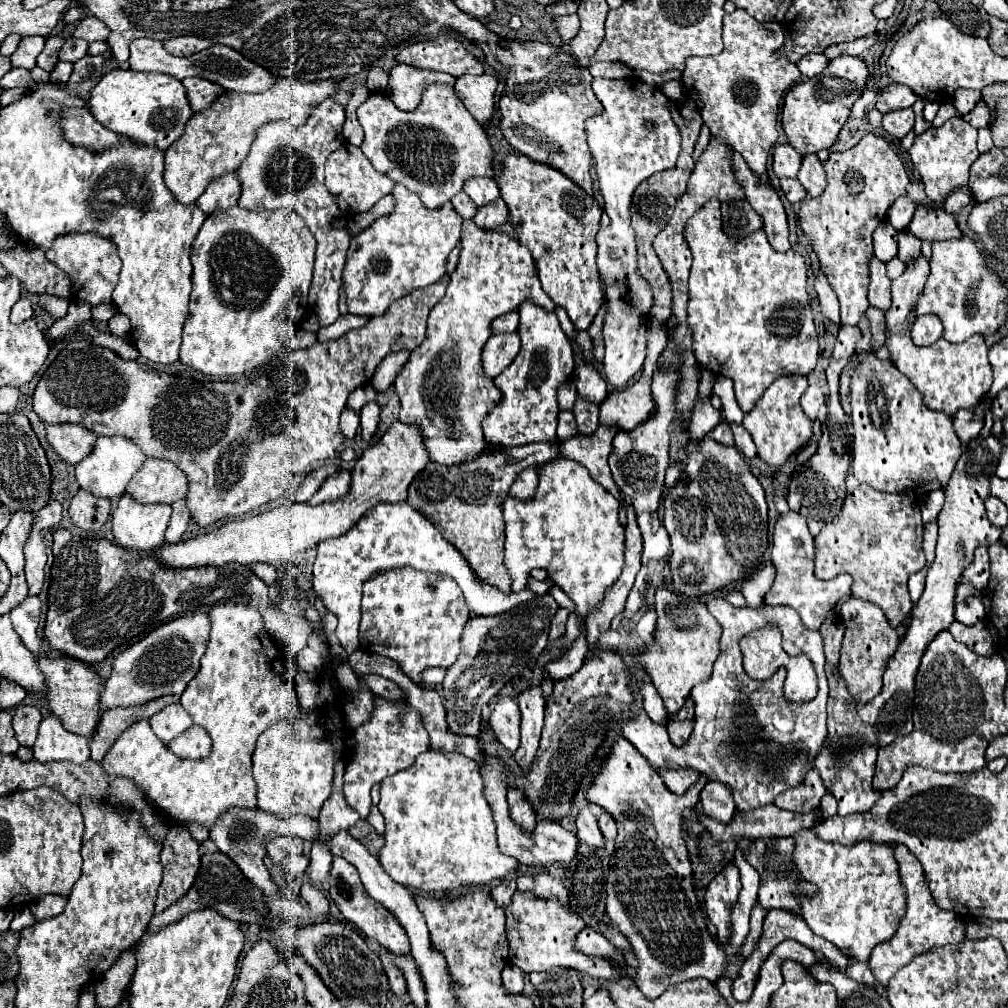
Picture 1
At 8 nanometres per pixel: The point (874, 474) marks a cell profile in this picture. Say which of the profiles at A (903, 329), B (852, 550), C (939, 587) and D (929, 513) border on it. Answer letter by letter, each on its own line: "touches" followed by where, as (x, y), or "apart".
A: touches (917, 390)
B: touches (888, 492)
C: touches (954, 467)
D: touches (932, 491)

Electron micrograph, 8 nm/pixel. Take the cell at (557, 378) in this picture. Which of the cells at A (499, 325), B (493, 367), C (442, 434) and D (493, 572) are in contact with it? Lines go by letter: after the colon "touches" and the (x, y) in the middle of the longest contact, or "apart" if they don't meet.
A: touches (518, 320)
B: touches (514, 356)
C: touches (490, 410)
D: touches (522, 445)

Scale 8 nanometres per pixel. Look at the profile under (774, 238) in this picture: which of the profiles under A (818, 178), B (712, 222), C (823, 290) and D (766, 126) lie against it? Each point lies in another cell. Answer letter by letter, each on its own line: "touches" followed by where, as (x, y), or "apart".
A: apart
B: touches (770, 244)
C: apart
D: touches (747, 165)

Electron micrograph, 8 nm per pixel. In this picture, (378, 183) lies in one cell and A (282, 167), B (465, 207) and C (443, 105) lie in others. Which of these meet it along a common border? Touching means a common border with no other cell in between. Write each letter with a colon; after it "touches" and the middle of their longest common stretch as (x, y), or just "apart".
A: touches (336, 200)
B: apart
C: touches (374, 166)

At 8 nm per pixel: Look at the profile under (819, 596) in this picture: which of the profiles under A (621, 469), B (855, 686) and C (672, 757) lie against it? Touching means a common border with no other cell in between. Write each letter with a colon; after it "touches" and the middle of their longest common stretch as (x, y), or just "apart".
A: apart
B: touches (842, 605)
C: touches (796, 611)

